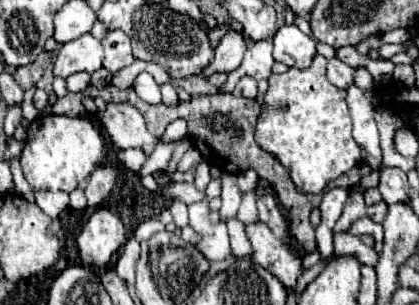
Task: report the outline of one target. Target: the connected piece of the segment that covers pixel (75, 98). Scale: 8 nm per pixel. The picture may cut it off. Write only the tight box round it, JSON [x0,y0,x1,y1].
[52,84,320,254]

